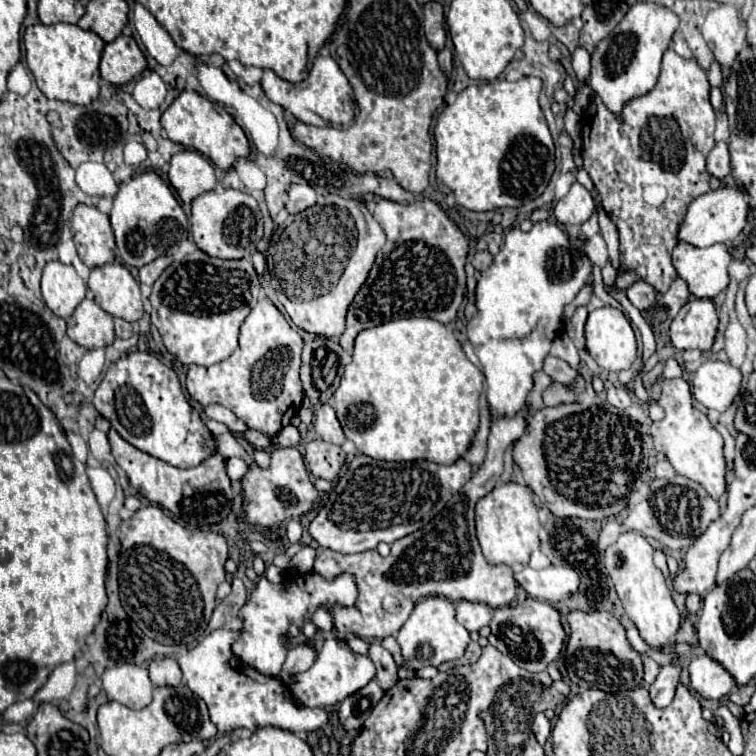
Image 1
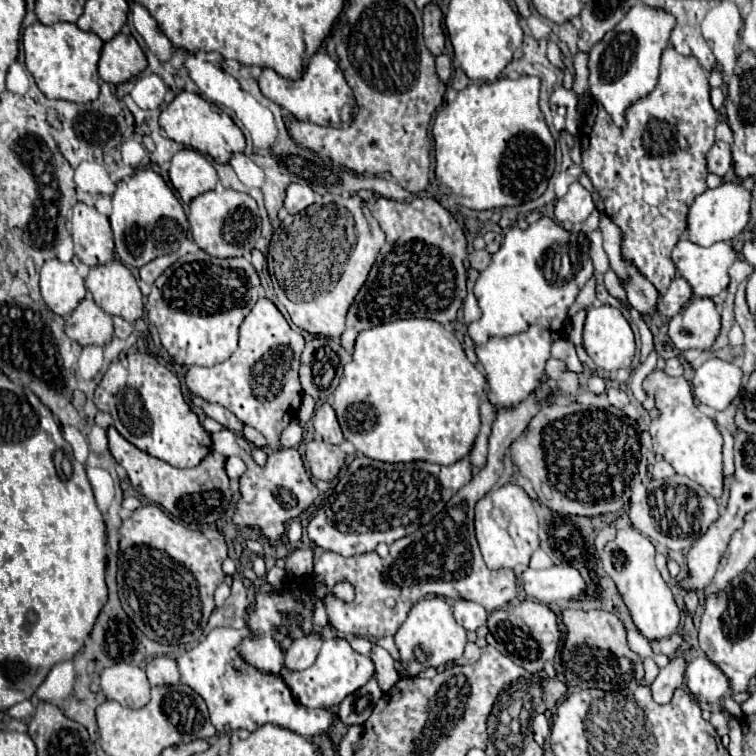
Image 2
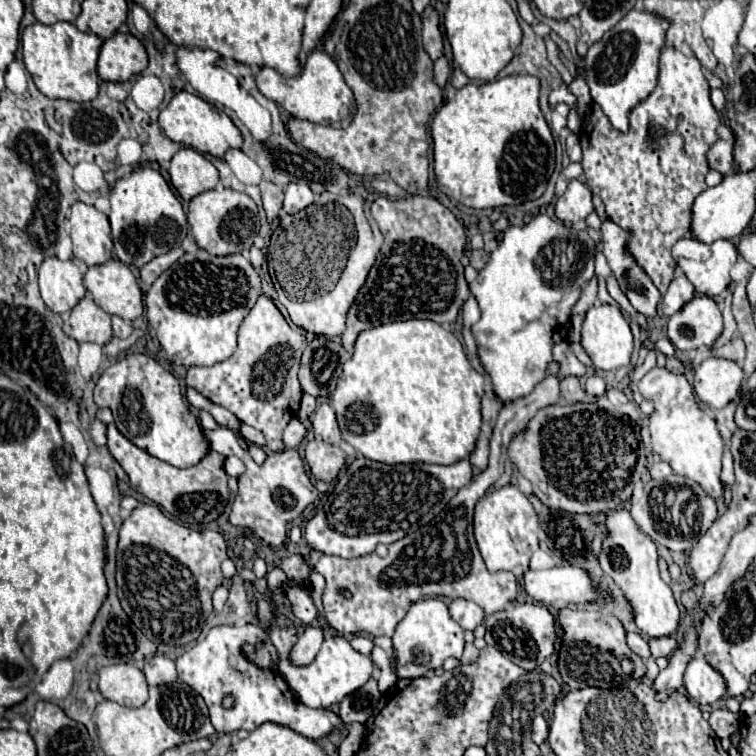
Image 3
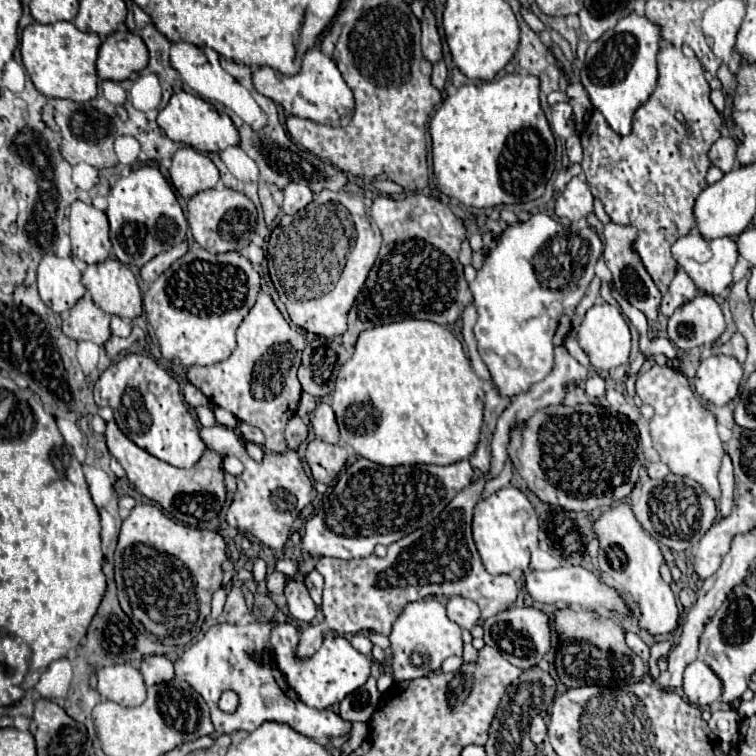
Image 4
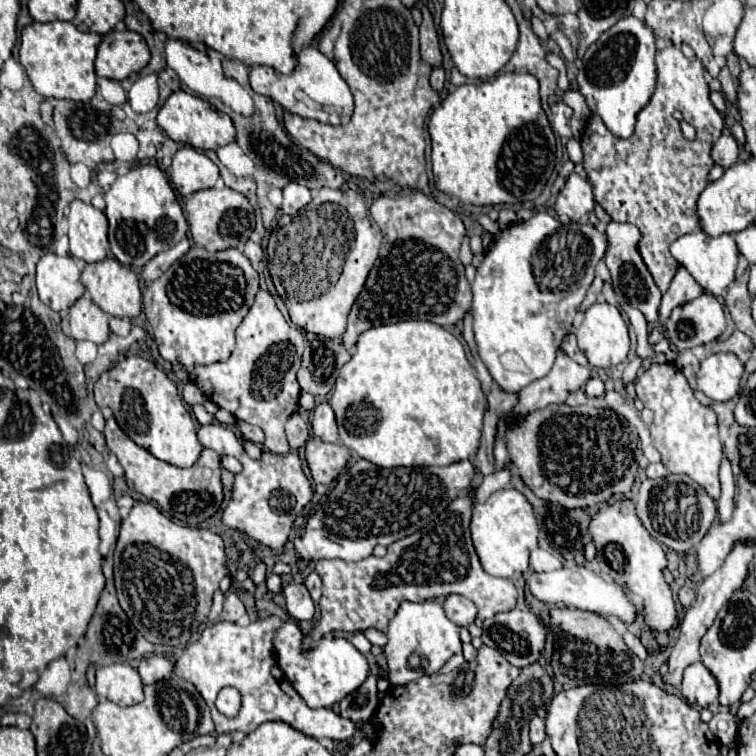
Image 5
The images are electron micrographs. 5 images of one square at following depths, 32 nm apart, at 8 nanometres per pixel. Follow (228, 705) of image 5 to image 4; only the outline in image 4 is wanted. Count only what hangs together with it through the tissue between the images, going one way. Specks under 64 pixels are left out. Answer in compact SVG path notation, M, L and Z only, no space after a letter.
M224 690L222 696L220 696L220 700L218 700L218 708L220 708L222 712L226 712L226 714L236 712L236 708L238 708L238 696L236 696L236 692Z

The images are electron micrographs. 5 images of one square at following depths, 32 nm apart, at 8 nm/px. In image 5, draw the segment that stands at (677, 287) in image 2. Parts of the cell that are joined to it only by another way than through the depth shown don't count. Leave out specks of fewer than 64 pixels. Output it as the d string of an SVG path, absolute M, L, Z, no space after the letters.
M684 266L678 268L670 288L666 290L666 294L662 296L662 304L660 304L660 320L666 320L670 316L670 312L684 304L690 302L694 298L698 298L700 294L704 294L704 290L700 288L700 284L688 274L688 270Z

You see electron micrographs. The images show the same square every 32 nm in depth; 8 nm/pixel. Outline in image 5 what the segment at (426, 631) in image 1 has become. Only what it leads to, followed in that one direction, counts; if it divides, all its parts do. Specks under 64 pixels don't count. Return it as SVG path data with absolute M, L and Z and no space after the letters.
M424 600L424 602L402 602L394 614L394 618L388 622L386 632L386 646L384 658L388 664L388 680L390 686L408 684L424 674L436 674L450 656L462 654L462 642L460 642L460 630L454 622L450 622L444 616L442 604L436 600Z

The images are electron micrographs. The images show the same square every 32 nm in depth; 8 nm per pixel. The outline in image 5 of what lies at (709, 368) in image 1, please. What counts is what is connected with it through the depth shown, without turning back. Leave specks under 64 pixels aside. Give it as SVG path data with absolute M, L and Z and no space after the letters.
M732 352L708 356L698 370L698 388L714 402L726 402L740 390L744 364Z

